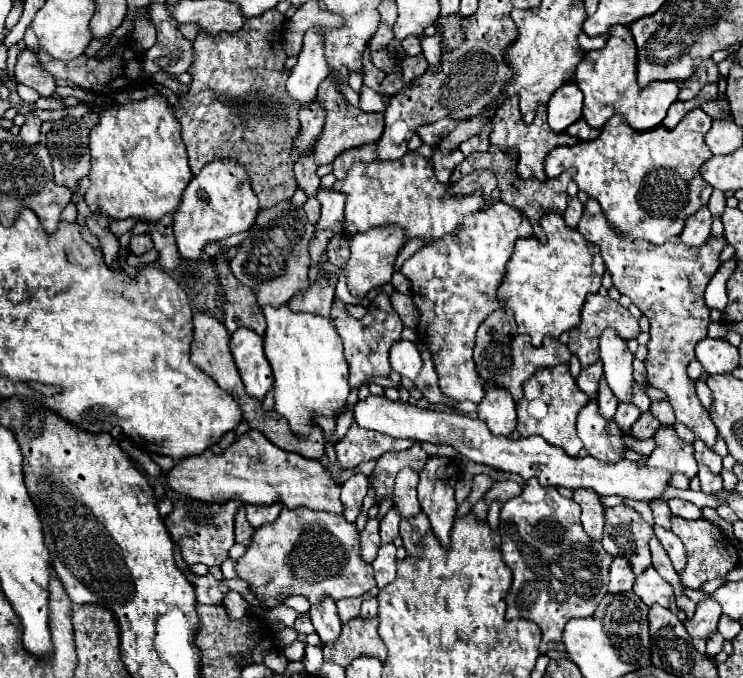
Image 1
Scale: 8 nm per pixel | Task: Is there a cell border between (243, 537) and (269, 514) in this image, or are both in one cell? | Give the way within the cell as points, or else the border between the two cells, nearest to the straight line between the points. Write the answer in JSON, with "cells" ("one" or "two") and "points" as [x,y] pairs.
{"cells":"two","points":[[245,504],[245,512],[248,523],[252,525],[252,527],[255,530]]}

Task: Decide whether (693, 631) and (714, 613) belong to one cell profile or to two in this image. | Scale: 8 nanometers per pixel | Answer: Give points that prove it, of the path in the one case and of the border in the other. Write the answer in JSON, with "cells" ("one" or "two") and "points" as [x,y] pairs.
{"cells":"one","points":[[713,620]]}

